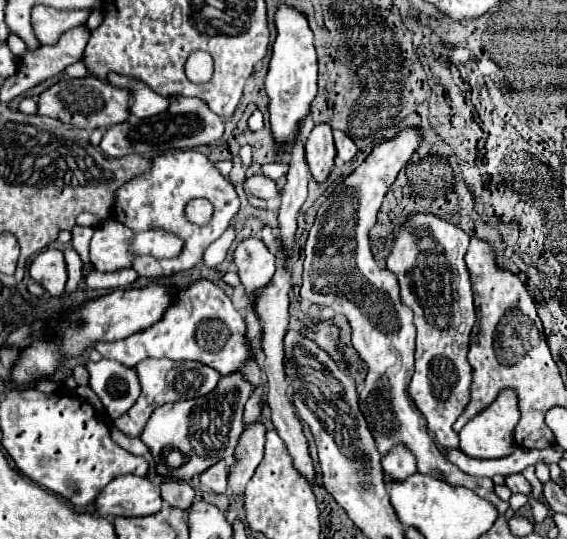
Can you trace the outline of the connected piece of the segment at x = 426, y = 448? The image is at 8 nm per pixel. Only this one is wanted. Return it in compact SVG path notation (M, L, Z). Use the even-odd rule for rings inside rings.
M415 129L403 131L399 137L377 145L373 153L341 183L341 189L337 185L319 207L305 245L307 257L303 269L301 301L317 307L329 307L349 319L353 347L369 367L365 387L359 393L359 409L369 423L379 453L387 455L395 445L405 445L415 455L419 473L433 477L439 473L443 481L475 491L481 498L491 502L498 514L502 515L509 508L509 502L497 497L492 479L465 475L455 465L451 465L443 451L439 451L429 437L423 415L419 409L415 409L411 397L407 397L407 385L413 377L415 351L413 313L399 301L397 277L373 261L369 247L369 231L375 225L383 197L393 185L397 173L415 153L417 145L419 133Z

